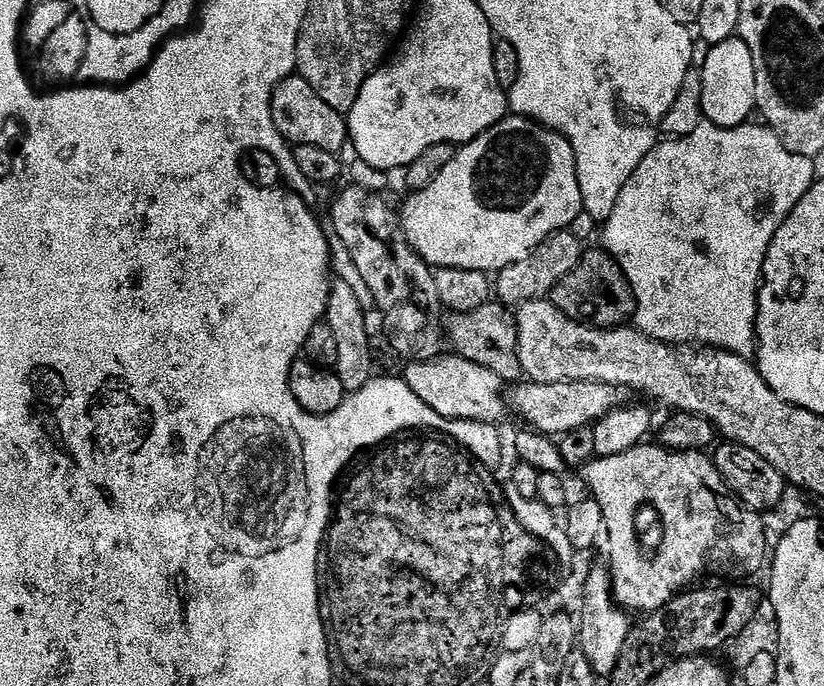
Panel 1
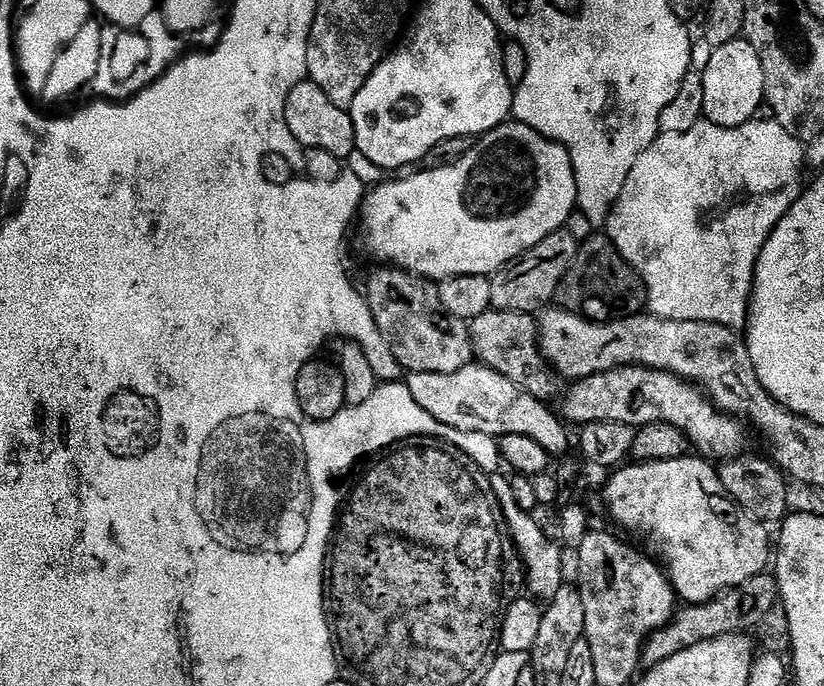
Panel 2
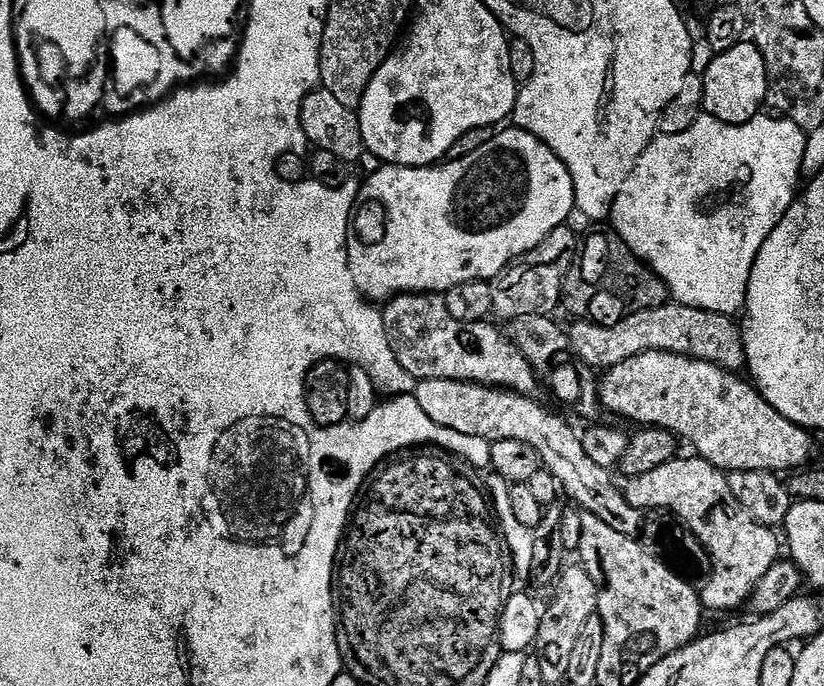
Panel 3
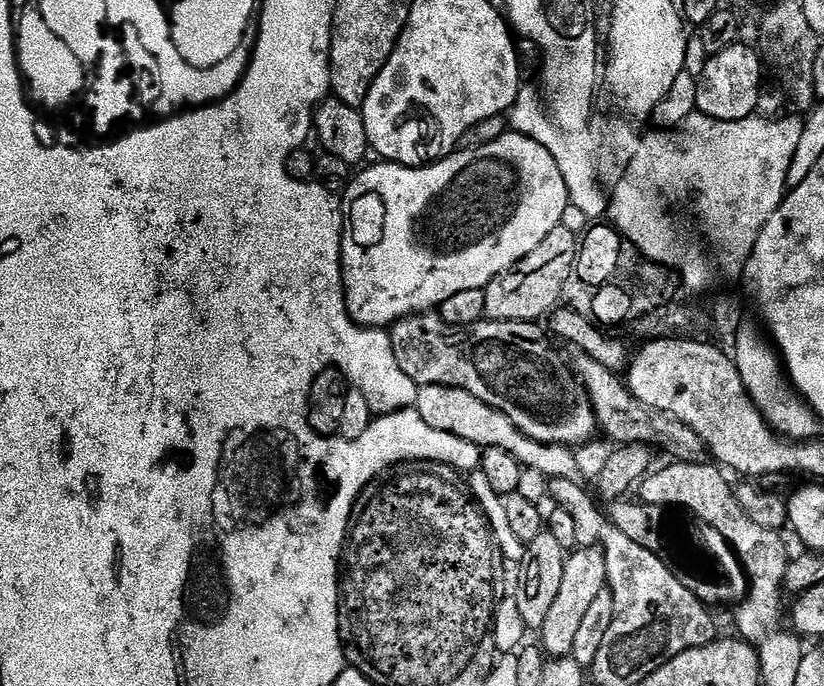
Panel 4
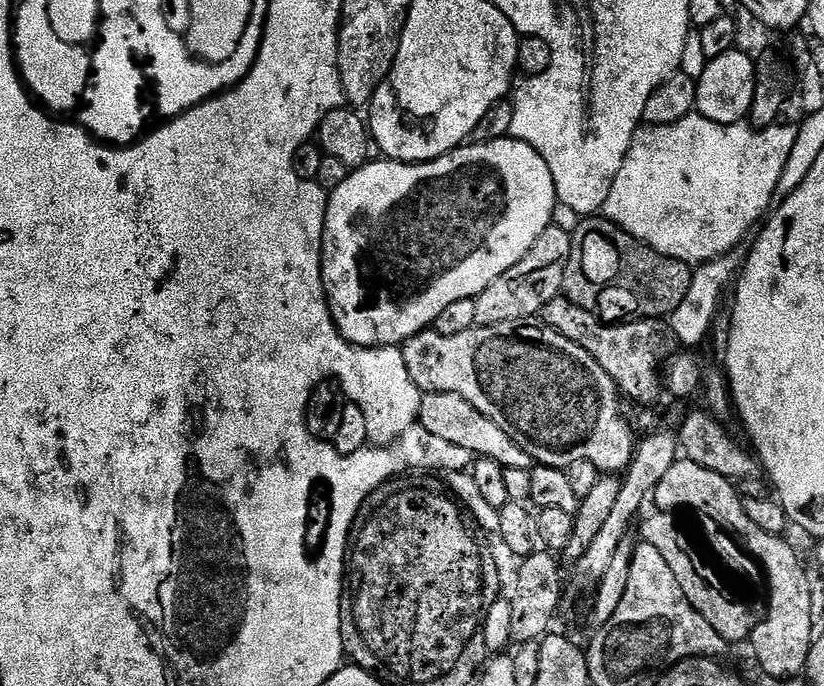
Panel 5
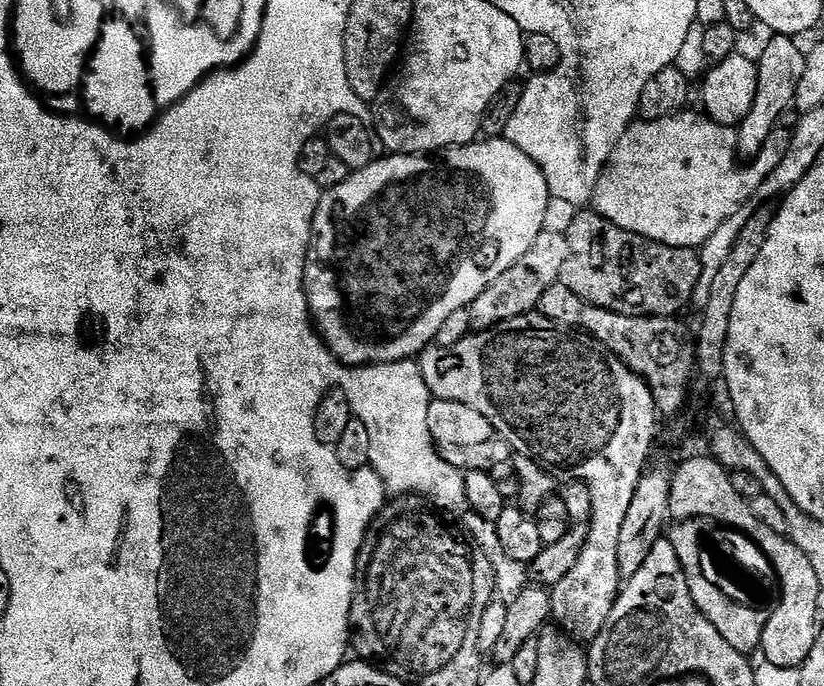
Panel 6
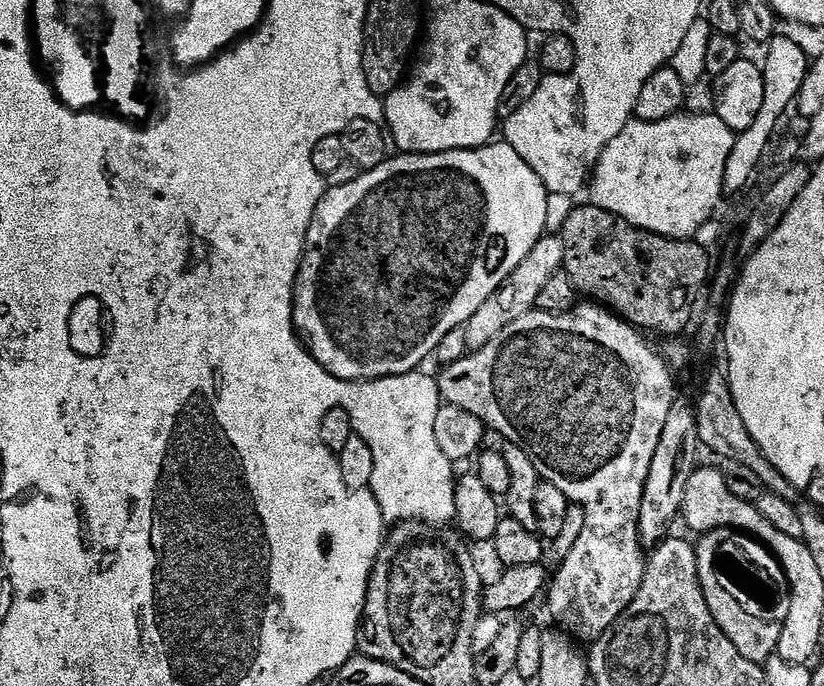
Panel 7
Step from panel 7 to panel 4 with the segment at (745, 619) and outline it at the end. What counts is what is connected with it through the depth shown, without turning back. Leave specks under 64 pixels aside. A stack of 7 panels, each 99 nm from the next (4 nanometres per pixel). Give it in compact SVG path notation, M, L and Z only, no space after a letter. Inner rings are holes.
M616 502L611 505L610 519L626 538L638 542L646 550L650 550L669 568L696 597L706 606L712 604L739 605L740 601L748 595L748 577L745 569L735 559L728 560L727 551L719 552L708 545L708 540L699 532L699 527L684 528L681 532L668 532L668 516L663 507L658 504L635 502Z

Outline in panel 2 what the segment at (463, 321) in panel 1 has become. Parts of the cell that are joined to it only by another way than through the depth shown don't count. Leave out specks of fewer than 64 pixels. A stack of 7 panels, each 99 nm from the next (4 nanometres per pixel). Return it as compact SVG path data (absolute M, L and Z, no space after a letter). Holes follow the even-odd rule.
M489 310L470 321L472 350L479 363L492 368L498 374L510 378L519 388L537 396L539 400L552 402L562 392L561 377L550 367L540 353L540 330L535 315L527 312L498 312Z

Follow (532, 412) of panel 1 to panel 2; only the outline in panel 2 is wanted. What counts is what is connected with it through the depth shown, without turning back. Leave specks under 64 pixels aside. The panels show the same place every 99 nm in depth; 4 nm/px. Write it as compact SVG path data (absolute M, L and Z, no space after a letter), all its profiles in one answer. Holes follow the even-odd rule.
M639 366L615 368L575 381L571 387L572 389L569 392L567 389L562 396L562 416L569 425L618 422L631 424L633 428L638 429L645 428L648 424L669 424L678 426L678 430L686 434L689 445L701 457L717 456L717 461L723 462L745 451L741 421L735 416L727 416L721 412L697 385L671 376L669 372L655 372L652 368Z

